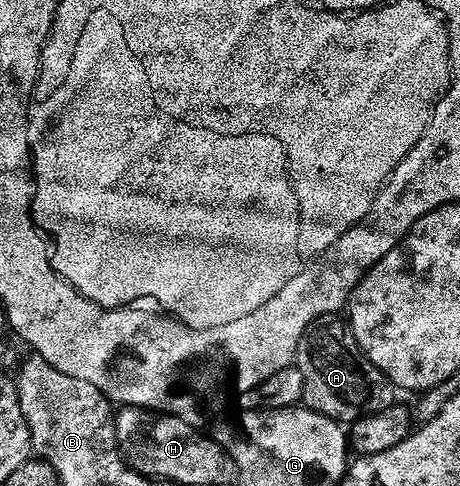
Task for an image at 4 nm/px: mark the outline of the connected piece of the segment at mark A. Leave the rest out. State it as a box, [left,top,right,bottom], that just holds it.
[295,315,398,423]

